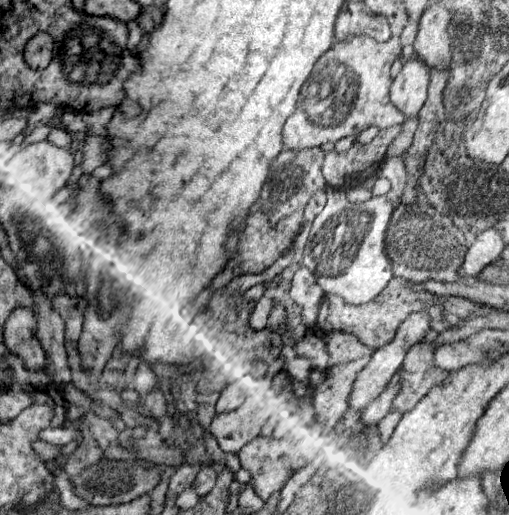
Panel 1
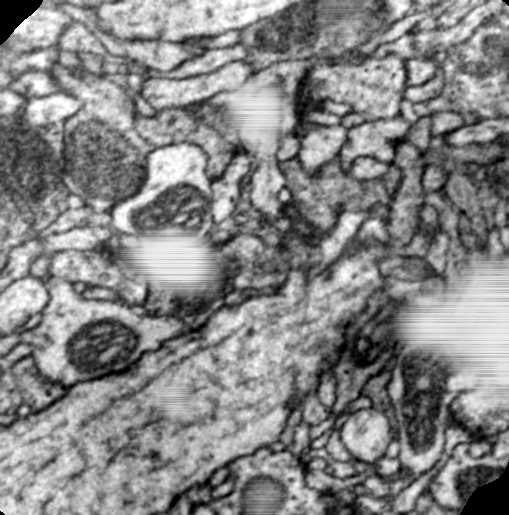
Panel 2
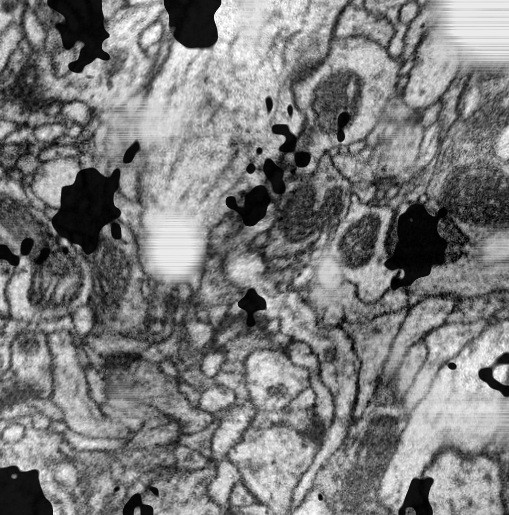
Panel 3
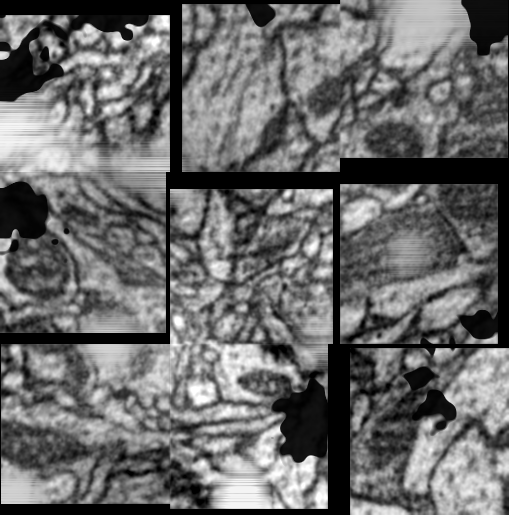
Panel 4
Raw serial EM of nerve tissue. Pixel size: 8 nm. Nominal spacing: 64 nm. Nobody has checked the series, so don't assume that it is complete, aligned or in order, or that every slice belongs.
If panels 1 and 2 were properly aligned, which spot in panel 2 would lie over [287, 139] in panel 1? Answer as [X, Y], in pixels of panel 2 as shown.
[164, 333]

